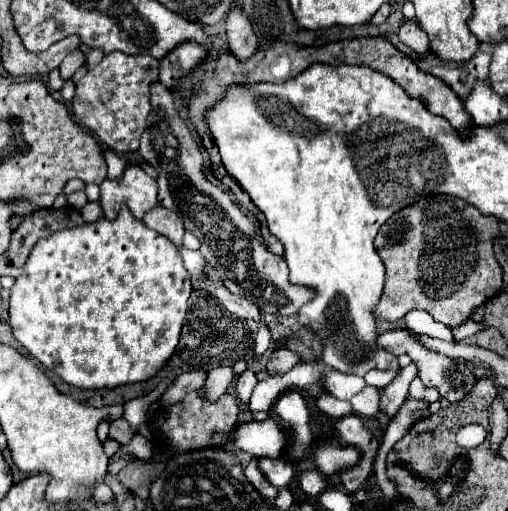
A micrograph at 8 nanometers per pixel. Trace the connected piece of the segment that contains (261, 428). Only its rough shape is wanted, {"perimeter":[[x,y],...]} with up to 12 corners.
{"perimeter":[[249,420],[235,446],[257,458],[283,458],[289,434],[279,420]]}

